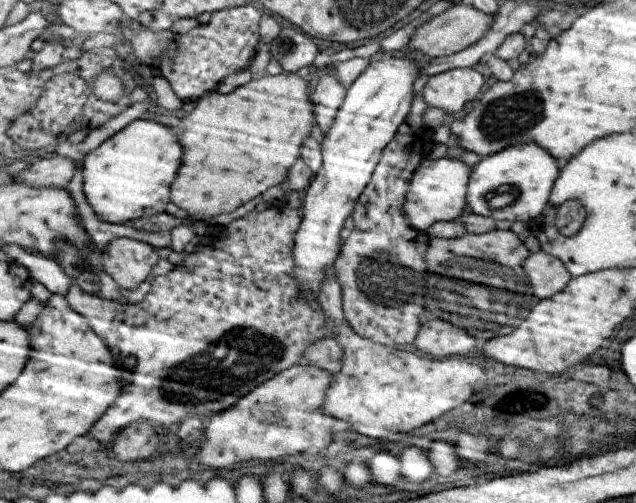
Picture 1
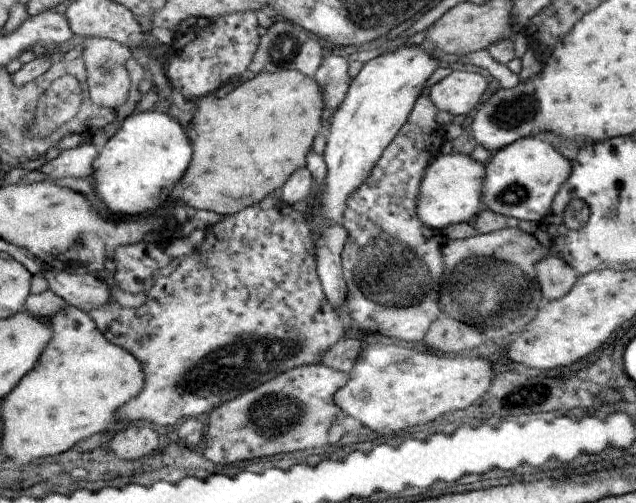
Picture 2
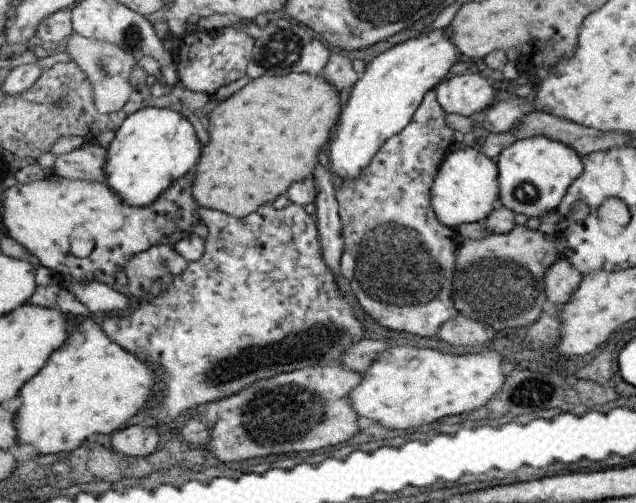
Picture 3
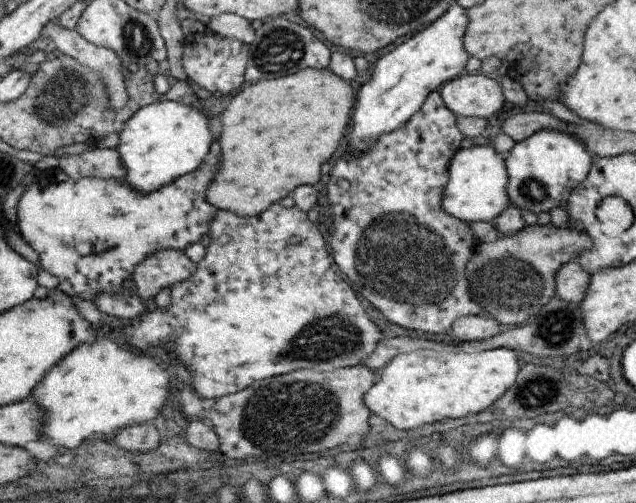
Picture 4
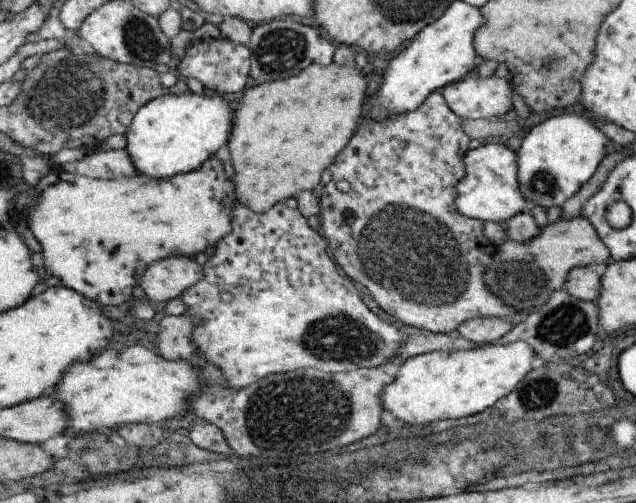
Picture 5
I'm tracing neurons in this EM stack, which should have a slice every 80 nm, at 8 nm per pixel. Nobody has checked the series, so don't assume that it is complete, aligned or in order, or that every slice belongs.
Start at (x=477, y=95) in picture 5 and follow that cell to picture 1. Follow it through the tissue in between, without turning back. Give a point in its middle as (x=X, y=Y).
(x=453, y=90)

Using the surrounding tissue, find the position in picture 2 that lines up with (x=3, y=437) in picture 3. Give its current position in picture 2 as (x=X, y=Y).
(x=3, y=437)

